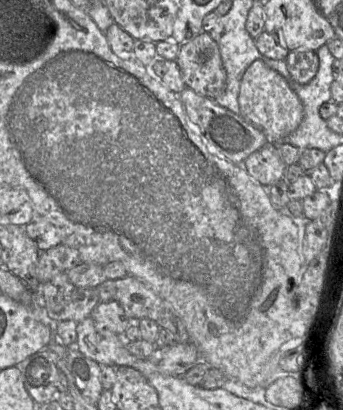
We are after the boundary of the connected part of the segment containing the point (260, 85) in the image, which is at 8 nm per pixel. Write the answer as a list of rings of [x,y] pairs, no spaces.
[[[262,60],[253,61],[246,69],[238,96],[240,115],[247,122],[260,129],[268,138],[268,143],[283,142],[293,133],[304,118],[303,104],[290,87],[288,81]]]

